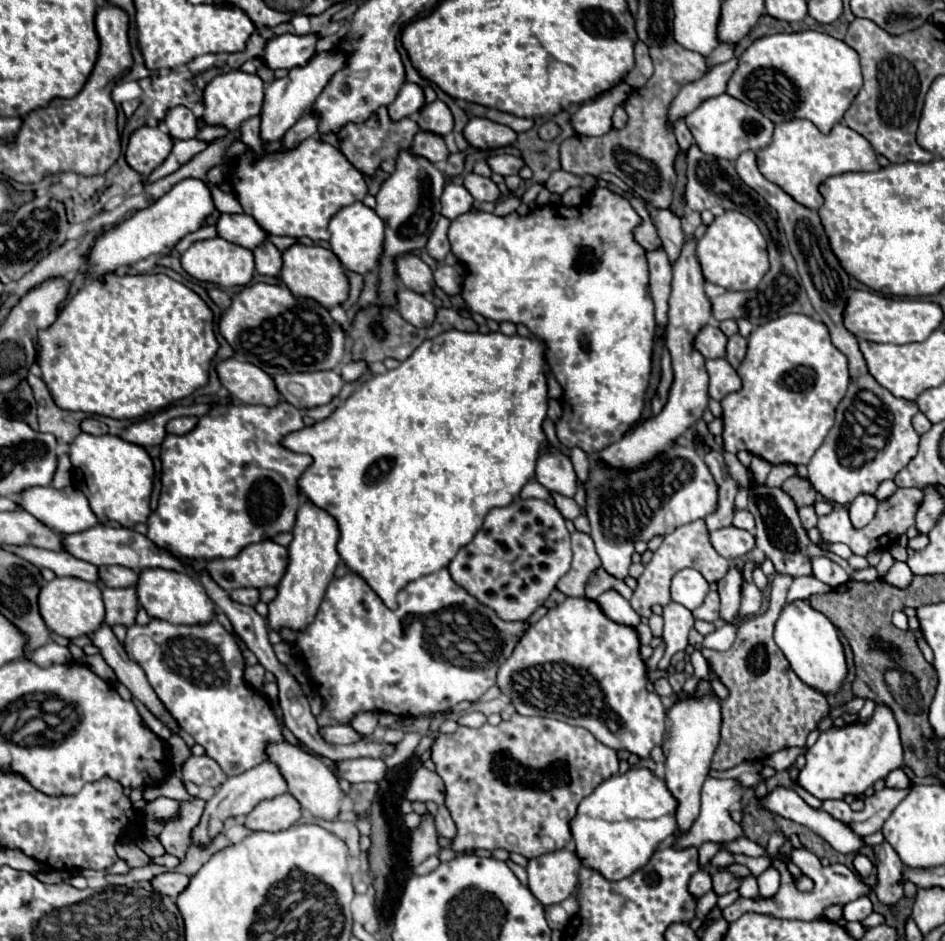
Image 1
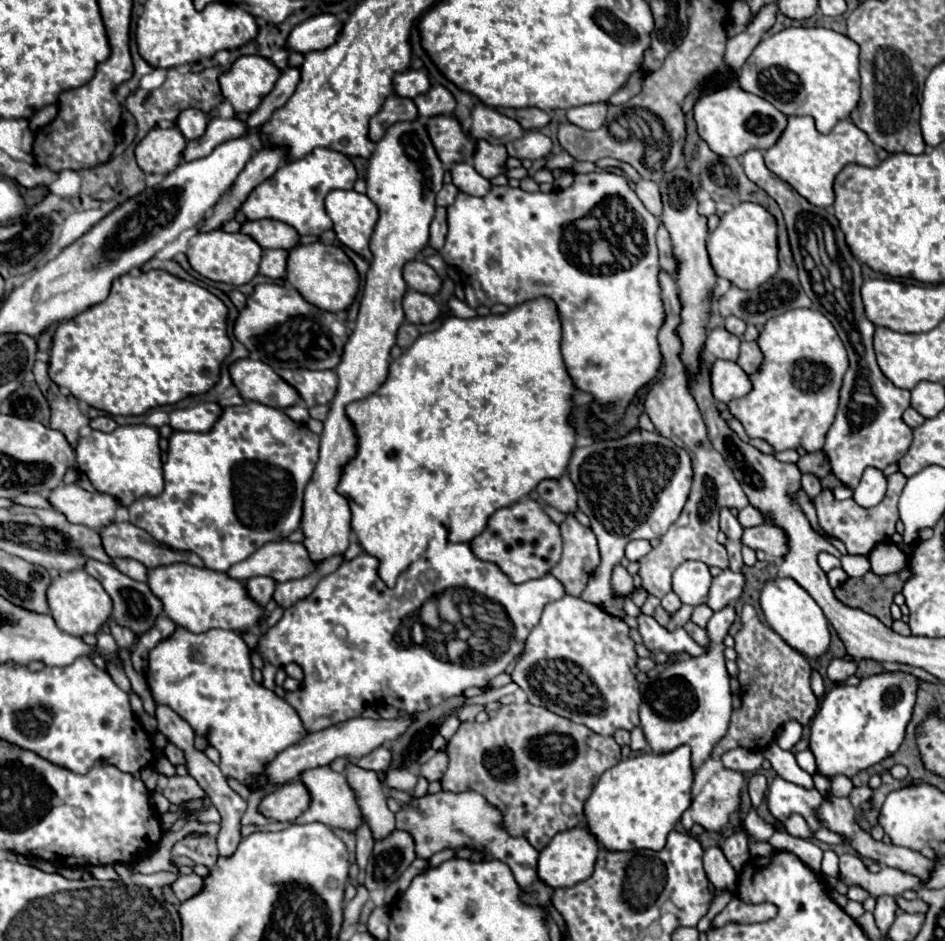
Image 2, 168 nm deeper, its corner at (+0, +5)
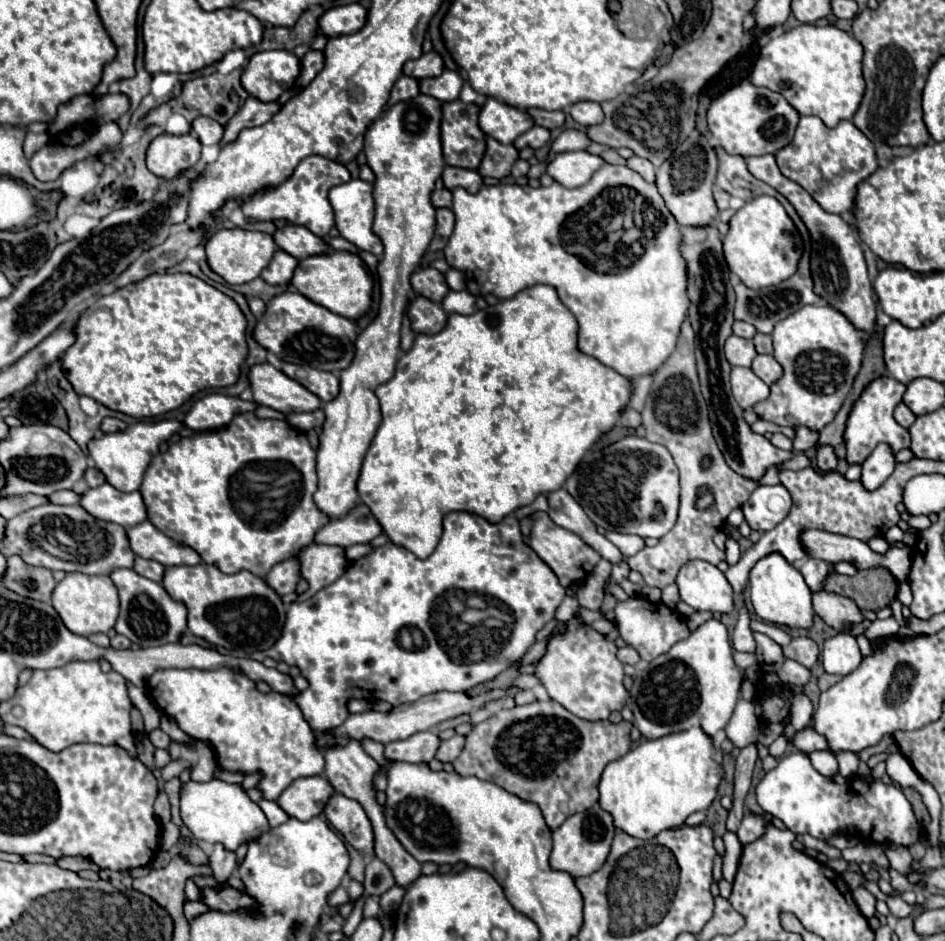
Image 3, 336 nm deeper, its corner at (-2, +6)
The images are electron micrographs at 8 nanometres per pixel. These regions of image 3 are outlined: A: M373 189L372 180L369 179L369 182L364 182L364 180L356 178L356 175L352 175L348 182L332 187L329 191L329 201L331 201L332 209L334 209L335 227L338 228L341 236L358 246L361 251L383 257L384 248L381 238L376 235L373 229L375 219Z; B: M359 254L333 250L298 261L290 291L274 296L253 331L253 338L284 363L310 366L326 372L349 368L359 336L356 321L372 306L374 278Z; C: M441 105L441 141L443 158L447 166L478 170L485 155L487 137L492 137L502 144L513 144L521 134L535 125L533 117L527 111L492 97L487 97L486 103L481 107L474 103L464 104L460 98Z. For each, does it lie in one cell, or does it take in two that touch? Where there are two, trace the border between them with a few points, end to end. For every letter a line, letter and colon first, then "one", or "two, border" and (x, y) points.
A: one
B: two, border (290, 290), (294, 289), (315, 303), (327, 307), (333, 313), (343, 315), (355, 321)
C: two, border (481, 107), (478, 114), (478, 124), (486, 137)

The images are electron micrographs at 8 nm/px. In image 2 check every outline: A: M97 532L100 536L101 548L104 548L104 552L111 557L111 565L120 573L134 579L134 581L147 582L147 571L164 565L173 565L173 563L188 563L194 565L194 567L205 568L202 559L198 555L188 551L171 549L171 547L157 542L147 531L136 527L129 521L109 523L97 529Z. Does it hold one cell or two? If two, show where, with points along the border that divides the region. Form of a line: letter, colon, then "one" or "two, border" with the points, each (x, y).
A: two, border (112, 560), (115, 557), (133, 558), (149, 569)

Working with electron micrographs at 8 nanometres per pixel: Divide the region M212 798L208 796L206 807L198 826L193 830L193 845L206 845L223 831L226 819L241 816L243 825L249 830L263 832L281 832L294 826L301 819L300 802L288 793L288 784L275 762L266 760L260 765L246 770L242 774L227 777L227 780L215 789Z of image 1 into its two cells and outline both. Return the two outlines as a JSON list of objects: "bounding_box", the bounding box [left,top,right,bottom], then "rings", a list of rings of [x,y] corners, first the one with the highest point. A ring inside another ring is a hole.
[{"bounding_box":[193,760,288,845],"rings":[[[266,760],[260,765],[254,766],[251,770],[246,770],[242,774],[227,777],[227,780],[215,789],[212,798],[208,796],[206,807],[201,816],[198,826],[193,830],[193,845],[206,845],[210,843],[221,831],[223,831],[226,819],[234,816],[248,815],[251,810],[262,800],[271,800],[280,796],[280,794],[288,793],[288,784],[285,782],[284,776],[278,769],[275,762]]]},{"bounding_box":[242,793,302,832],"rings":[[[285,793],[272,798],[271,800],[262,800],[259,802],[248,815],[242,816],[243,825],[249,830],[263,832],[281,832],[294,826],[301,819],[302,809],[300,802],[292,797],[292,794]]]}]

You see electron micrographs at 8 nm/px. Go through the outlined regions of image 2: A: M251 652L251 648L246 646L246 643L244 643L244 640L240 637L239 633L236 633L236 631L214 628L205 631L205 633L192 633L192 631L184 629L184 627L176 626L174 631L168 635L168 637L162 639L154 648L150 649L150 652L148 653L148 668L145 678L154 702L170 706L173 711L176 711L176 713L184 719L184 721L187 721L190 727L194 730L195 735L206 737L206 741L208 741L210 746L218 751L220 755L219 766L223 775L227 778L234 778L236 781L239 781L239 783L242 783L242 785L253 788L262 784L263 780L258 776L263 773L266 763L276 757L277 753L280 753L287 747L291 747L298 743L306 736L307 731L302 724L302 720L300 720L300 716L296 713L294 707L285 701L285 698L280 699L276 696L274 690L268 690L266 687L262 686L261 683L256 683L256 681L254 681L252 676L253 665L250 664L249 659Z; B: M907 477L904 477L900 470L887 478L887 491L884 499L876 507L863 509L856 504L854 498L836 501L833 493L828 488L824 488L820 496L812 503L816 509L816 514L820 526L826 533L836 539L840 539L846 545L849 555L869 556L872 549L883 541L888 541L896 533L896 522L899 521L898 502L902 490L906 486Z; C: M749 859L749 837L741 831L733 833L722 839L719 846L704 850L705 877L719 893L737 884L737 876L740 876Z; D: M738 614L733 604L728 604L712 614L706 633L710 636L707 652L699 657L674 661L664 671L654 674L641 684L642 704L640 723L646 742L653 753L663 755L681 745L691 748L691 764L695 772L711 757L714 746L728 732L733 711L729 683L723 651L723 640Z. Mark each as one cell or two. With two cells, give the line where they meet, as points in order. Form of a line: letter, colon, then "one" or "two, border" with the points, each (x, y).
A: one
B: one
C: two, border (720, 845), (721, 853), (737, 875)
D: one

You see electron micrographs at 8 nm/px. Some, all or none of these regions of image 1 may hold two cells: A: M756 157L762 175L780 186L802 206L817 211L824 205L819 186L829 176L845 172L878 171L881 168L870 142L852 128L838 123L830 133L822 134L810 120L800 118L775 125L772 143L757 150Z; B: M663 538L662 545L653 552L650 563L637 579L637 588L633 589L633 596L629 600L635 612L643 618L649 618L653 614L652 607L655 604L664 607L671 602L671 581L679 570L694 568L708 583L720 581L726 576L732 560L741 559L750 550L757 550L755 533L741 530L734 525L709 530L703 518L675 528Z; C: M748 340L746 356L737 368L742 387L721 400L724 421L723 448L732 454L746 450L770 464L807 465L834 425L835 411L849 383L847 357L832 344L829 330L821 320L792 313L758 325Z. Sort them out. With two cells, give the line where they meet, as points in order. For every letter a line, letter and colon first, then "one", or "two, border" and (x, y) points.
A: one
B: two, border (710, 530), (708, 533), (711, 545), (721, 555), (731, 560)
C: one

